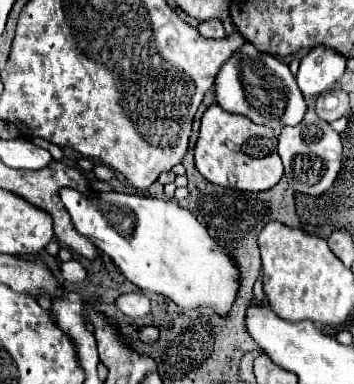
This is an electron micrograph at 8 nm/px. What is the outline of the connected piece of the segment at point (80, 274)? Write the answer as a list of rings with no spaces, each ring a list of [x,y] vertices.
[[[69,260],[61,264],[61,276],[67,284],[81,284],[87,278],[87,272],[77,260]]]

